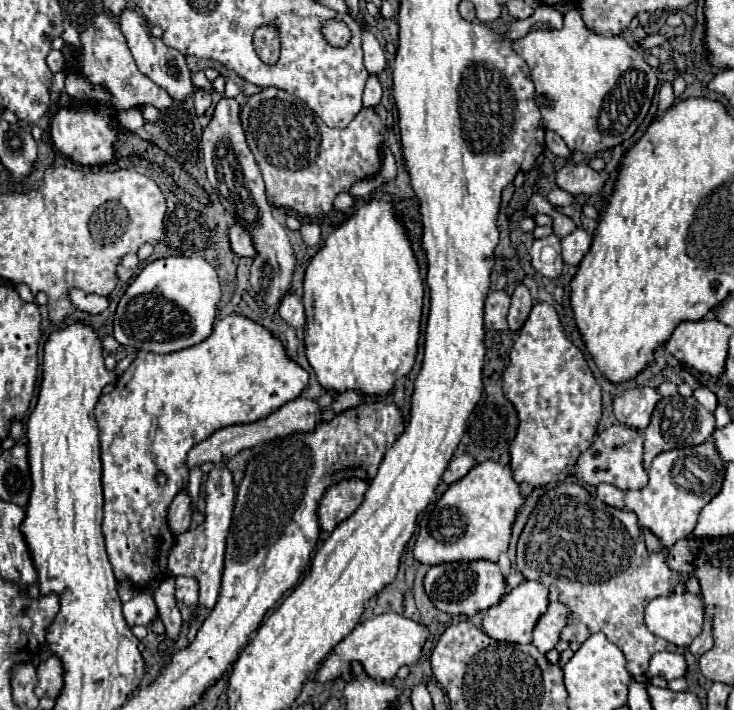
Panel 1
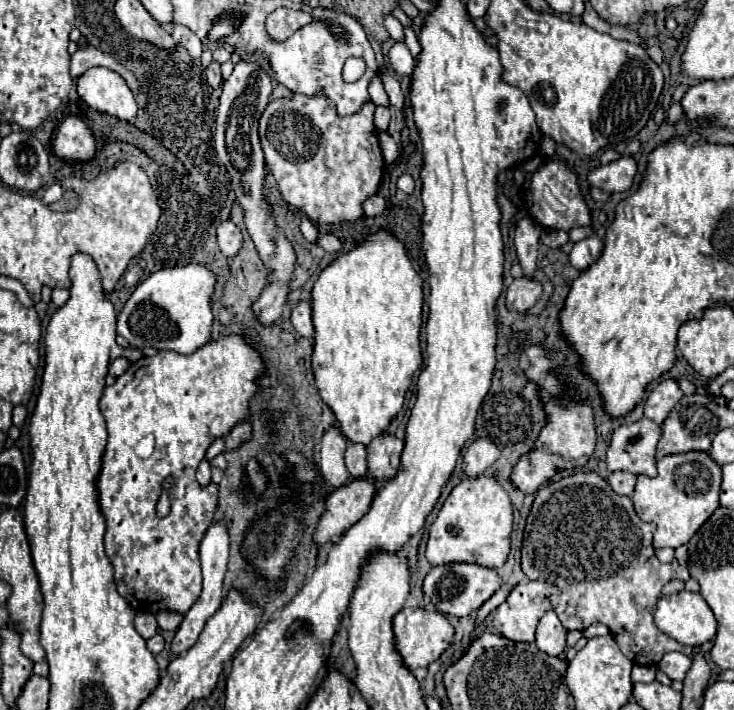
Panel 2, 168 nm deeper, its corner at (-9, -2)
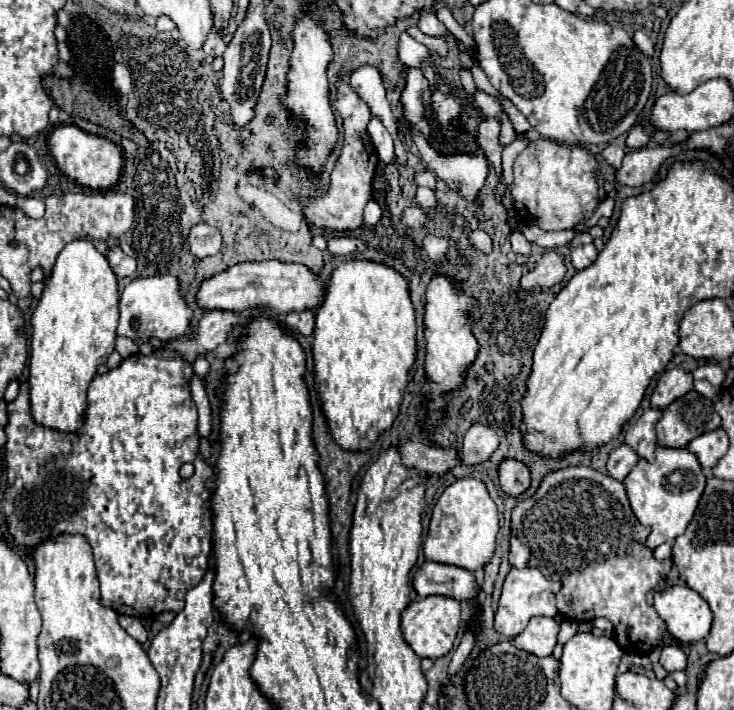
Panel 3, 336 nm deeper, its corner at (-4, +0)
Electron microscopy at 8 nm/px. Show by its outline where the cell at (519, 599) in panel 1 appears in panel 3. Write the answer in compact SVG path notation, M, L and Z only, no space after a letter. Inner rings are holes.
M513 568L507 574L505 584L503 584L499 606L495 612L495 630L505 638L515 638L525 630L529 618L533 618L533 616L557 616L555 594L559 592L559 588L561 588L559 582L545 578L537 568L523 568L523 570Z

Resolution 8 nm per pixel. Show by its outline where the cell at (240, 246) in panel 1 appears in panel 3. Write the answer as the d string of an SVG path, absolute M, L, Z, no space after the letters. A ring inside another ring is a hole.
M197 224L189 232L189 246L197 258L207 258L223 248L223 236L209 224Z

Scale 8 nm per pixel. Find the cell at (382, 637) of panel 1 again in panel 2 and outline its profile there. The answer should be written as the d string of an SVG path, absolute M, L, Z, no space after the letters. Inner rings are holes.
M404 608L394 618L394 634L396 634L396 648L410 670L420 666L428 666L436 662L452 644L454 640L454 626L448 622L444 614L438 610L424 610L424 608Z

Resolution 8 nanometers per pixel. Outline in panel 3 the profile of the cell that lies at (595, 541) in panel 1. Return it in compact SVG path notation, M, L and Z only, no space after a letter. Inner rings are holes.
M567 466L549 472L543 476L537 492L513 508L511 532L509 564L513 568L537 568L543 574L557 574L563 582L557 594L557 612L563 620L591 622L599 616L611 620L615 628L615 642L625 654L649 656L655 648L671 646L667 642L669 634L663 620L653 608L649 608L645 596L651 588L665 580L673 562L655 560L653 550L645 546L651 530L635 518L621 482L587 466Z

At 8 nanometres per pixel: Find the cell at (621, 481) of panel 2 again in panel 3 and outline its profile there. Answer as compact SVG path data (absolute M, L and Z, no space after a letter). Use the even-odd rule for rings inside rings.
M621 444L617 450L613 450L609 454L609 460L607 460L607 472L611 478L623 482L627 478L627 474L633 470L633 466L637 464L637 456L635 452L631 452L631 448L627 448L625 444Z

